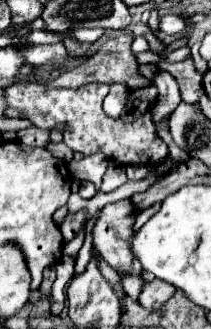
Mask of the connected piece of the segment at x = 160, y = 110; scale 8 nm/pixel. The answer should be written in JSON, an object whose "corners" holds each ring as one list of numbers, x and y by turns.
{"corners":[[157,68,153,76,153,86,159,90,159,102,157,106,153,106,153,122,159,122,175,110,175,106,181,102,181,94,177,80,161,68]]}

